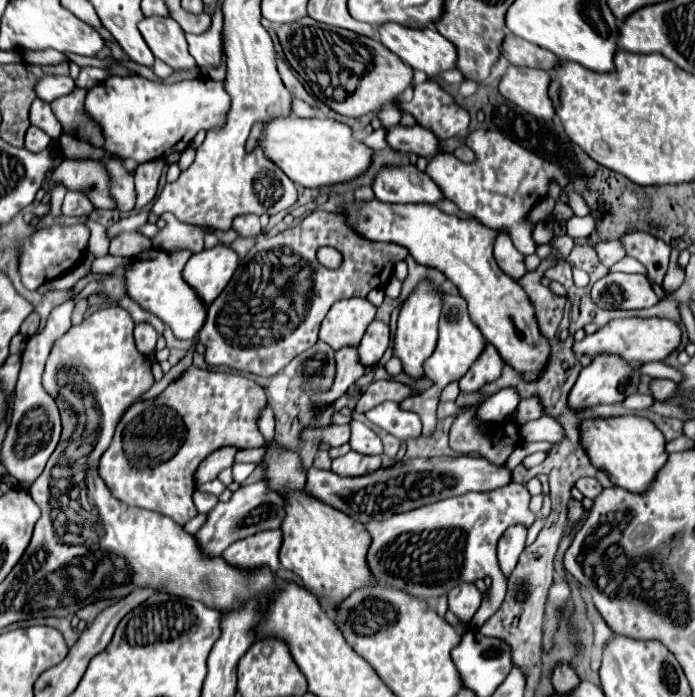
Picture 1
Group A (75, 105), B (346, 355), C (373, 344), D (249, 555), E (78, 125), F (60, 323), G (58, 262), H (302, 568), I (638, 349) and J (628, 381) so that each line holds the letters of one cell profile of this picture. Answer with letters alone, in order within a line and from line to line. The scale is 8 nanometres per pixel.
A E
B
C
D
F
G
H
I
J

